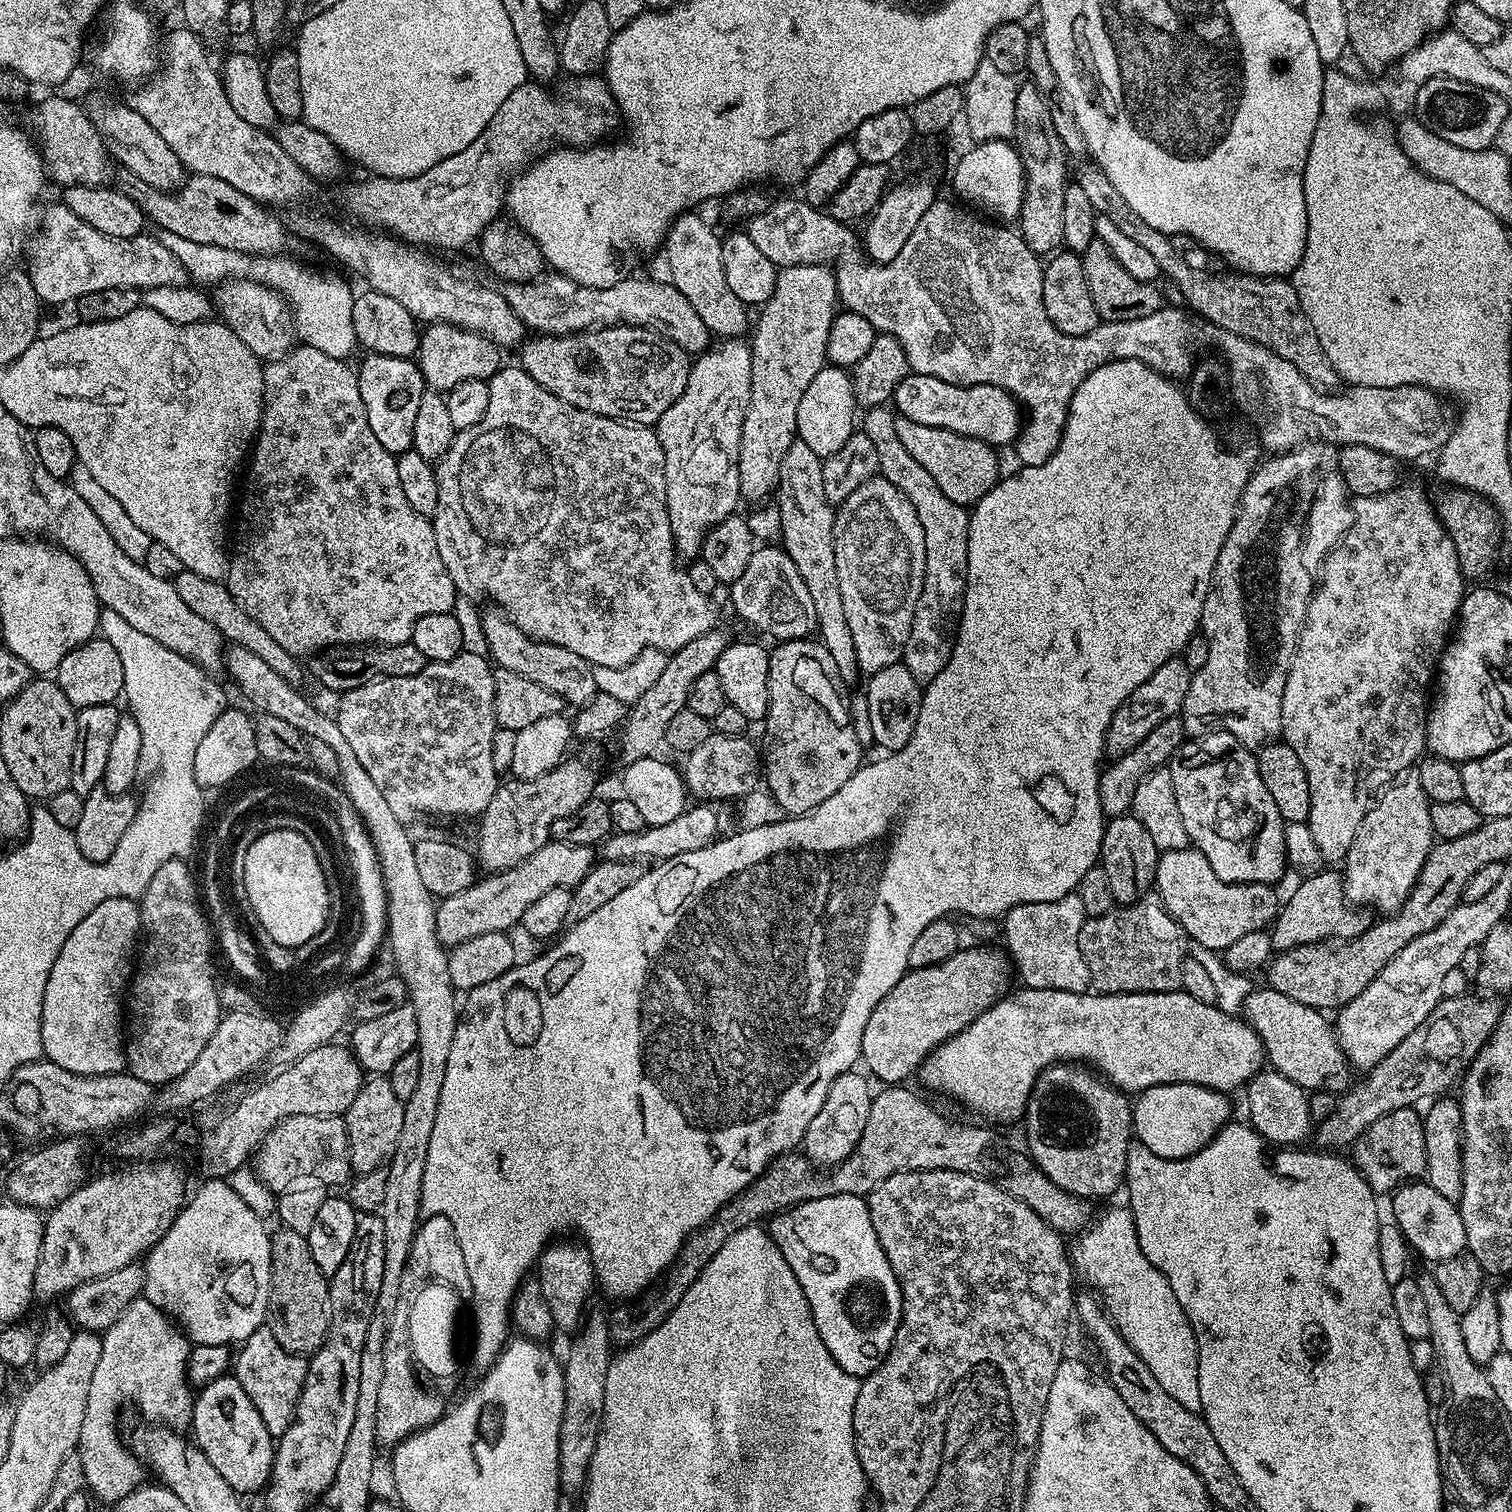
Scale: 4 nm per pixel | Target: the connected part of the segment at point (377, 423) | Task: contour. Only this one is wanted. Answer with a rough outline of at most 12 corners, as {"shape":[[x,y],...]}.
{"shape":[[377,352],[358,364],[370,430],[410,452],[426,391],[419,363]]}

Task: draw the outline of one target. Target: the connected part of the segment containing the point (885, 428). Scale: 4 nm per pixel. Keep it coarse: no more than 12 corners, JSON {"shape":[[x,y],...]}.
{"shape":[[887,407],[863,413],[879,475],[914,506],[926,574],[902,663],[921,686],[956,645],[968,517],[902,446]]}

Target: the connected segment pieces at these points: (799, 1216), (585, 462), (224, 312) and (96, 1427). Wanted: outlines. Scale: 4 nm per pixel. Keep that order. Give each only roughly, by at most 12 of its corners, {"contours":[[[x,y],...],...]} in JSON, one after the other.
{"contours":[[[865,1197],[771,1217],[826,1350],[869,1376],[904,1299]],[[519,366],[434,464],[457,593],[598,667],[717,627],[662,442]],[[257,280],[215,292],[219,319],[261,361],[292,351],[288,302]],[[131,1300],[103,1332],[78,1445],[111,1506],[146,1480],[116,1415],[191,1425],[190,1341]]]}

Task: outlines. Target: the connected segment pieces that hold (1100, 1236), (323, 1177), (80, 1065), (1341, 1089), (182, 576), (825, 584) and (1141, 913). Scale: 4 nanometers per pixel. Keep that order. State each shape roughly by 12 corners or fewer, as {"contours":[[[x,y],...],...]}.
{"contours":[[[1127,1207],[1095,1217],[1080,1264],[1158,1386],[1200,1412],[1198,1350]],[[298,1114],[256,1148],[254,1171],[277,1194],[307,1176],[353,1175],[343,1119]],[[98,902],[42,994],[44,1056],[125,1071],[136,903]],[[1261,986],[1242,1016],[1267,1063],[1343,1094],[1353,1069],[1321,1009]],[[187,570],[178,598],[229,645],[258,654],[274,674],[301,683],[297,657],[282,650],[227,583]],[[793,442],[774,493],[783,549],[836,675],[861,675],[834,562],[824,460]],[[1155,895],[1085,919],[1093,993],[1174,992],[1184,928]]]}

